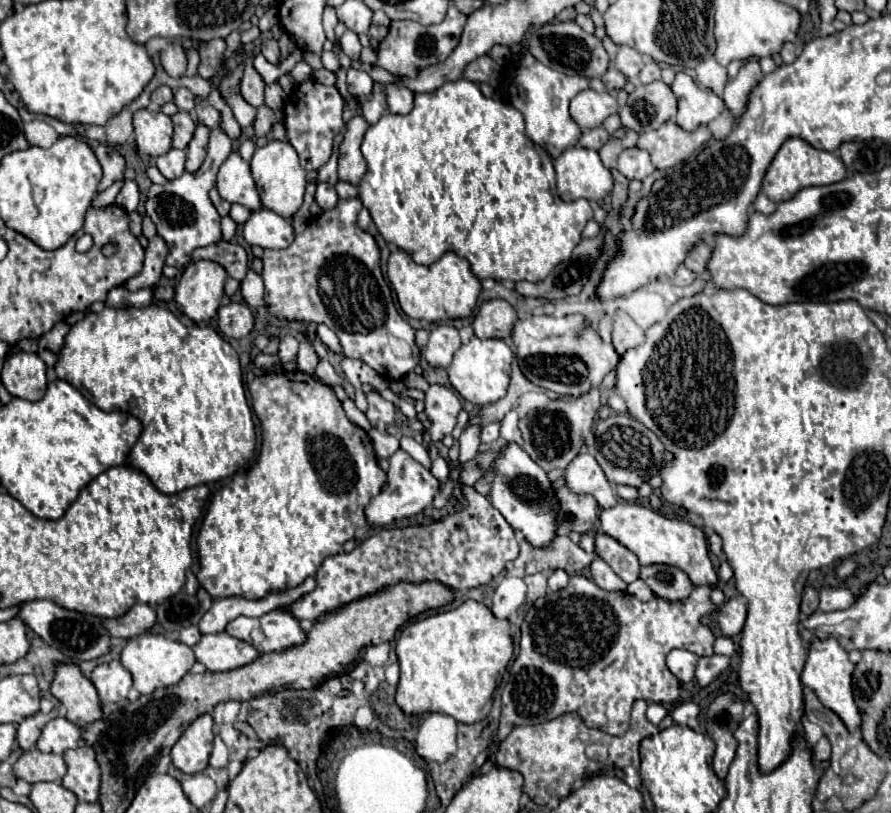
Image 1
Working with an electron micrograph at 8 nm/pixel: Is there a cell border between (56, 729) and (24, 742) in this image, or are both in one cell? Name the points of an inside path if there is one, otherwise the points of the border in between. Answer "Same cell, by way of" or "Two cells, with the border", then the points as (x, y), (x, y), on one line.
Two cells, with the border (35, 748), (37, 740), (40, 738), (40, 735), (42, 734), (43, 728), (51, 720), (54, 720), (55, 718), (58, 718), (62, 715)

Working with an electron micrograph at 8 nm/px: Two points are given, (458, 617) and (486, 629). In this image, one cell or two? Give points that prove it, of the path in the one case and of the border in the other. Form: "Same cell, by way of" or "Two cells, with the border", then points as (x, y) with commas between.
Same cell, by way of (470, 628)

